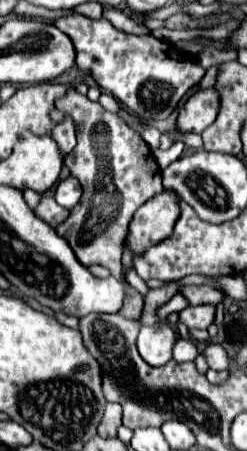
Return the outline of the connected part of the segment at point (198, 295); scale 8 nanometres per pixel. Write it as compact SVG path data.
M186 285L186 287L180 287L178 293L182 293L190 305L202 305L202 303L218 305L224 297L220 291L216 291L208 285Z

